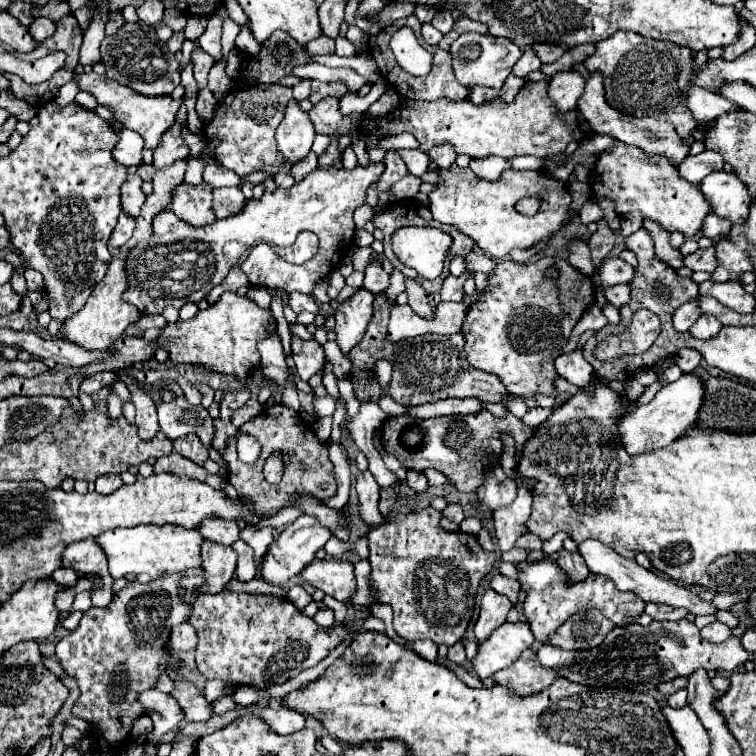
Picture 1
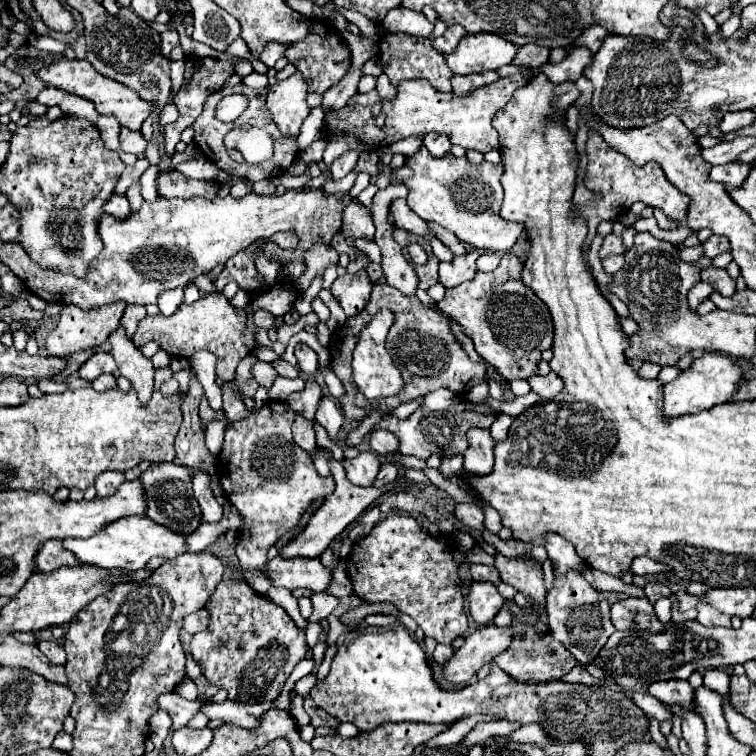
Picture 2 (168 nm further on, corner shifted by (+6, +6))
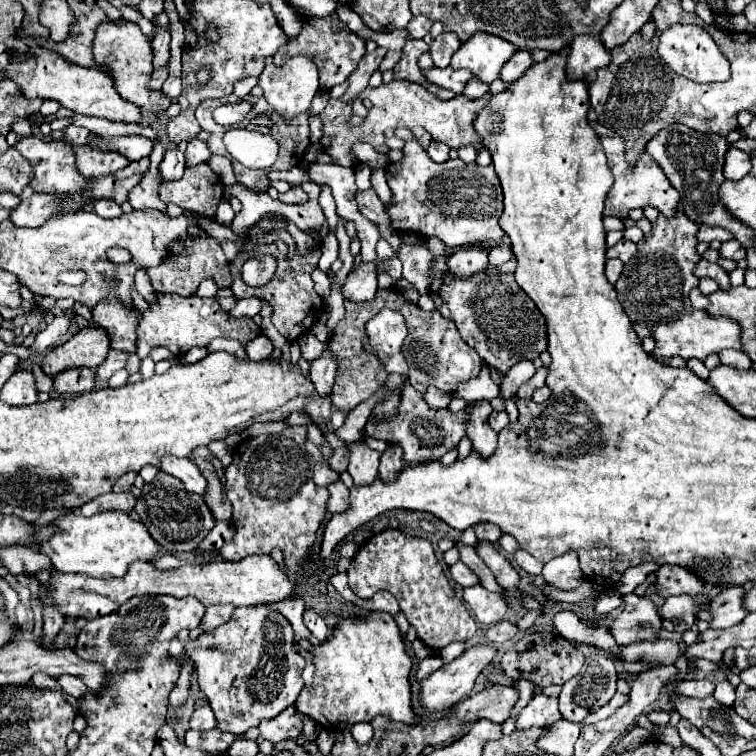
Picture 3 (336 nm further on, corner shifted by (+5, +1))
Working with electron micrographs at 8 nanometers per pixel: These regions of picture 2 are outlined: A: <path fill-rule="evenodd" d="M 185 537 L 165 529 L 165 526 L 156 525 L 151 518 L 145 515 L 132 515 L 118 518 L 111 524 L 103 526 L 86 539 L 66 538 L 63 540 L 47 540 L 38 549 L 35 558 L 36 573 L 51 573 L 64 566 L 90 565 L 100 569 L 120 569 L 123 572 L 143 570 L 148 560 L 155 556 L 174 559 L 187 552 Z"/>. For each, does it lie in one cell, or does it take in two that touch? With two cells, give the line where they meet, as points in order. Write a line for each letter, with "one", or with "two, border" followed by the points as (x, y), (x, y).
A: two, border (63, 541), (62, 545), (81, 563)

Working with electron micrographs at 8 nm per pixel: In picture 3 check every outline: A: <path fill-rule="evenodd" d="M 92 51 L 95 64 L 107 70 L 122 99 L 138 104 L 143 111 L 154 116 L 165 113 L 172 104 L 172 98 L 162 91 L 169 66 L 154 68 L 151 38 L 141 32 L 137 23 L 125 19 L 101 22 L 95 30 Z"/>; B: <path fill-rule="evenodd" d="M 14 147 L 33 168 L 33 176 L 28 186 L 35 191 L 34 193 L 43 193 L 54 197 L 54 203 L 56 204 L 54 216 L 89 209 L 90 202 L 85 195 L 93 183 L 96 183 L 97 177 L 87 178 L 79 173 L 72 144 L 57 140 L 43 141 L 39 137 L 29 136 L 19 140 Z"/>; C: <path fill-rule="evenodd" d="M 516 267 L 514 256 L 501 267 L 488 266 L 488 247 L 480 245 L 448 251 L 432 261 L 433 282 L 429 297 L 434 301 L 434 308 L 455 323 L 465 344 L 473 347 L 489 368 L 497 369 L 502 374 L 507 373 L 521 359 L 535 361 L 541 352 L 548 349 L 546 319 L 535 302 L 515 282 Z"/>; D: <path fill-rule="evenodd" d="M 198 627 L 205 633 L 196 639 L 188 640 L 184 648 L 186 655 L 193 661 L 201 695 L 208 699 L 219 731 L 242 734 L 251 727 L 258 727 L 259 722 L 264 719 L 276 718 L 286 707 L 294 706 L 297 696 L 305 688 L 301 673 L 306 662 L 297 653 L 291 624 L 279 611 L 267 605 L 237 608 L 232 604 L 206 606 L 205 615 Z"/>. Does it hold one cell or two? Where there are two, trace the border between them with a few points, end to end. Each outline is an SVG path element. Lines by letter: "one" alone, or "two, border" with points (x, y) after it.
A: two, border (154, 68), (150, 76), (149, 85), (152, 88), (161, 90)
B: one
C: two, border (451, 251), (446, 259), (446, 266), (457, 278), (468, 278), (488, 267)
D: two, border (236, 608), (227, 620), (205, 632)

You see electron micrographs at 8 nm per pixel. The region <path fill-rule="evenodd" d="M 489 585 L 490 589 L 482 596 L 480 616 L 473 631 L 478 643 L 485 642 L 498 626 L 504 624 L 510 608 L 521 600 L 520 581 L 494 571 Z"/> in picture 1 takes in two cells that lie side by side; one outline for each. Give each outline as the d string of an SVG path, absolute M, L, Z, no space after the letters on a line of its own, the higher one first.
M494 571L492 572L489 585L491 590L511 600L513 606L516 606L516 604L520 602L522 591L520 581L507 578L507 576L504 576L502 573Z
M491 588L484 593L481 599L480 616L473 631L478 643L485 642L498 626L507 621L512 606L511 600Z

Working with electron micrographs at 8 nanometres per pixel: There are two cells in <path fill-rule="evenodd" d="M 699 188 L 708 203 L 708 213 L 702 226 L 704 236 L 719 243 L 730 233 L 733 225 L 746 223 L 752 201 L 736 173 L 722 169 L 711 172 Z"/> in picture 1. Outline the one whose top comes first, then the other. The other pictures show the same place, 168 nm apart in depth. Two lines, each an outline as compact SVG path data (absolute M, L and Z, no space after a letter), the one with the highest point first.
M722 169L711 172L702 180L699 188L706 197L708 210L715 217L725 219L732 225L746 223L752 201L746 186L736 173Z
M708 210L704 225L702 226L702 232L704 236L711 238L713 242L719 243L719 240L725 238L732 229L732 223L727 222L725 219L719 219L715 217L711 210Z

